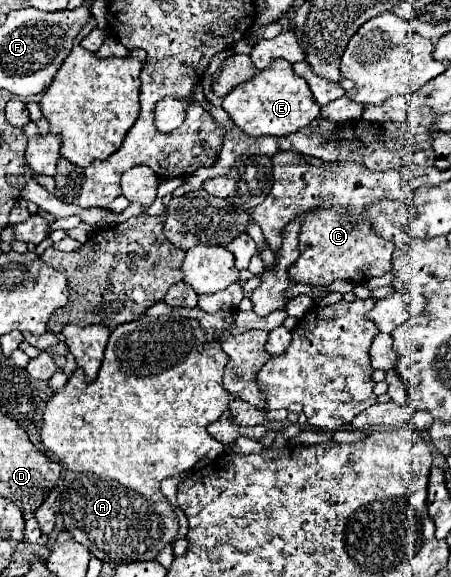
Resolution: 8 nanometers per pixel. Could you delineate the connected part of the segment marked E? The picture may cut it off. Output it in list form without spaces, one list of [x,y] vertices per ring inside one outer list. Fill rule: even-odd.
[[[272,60],[270,68],[256,72],[256,78],[236,86],[222,102],[222,108],[234,124],[252,138],[260,136],[288,136],[302,130],[318,118],[320,106],[314,102],[312,92],[304,78],[300,78],[288,60]]]

